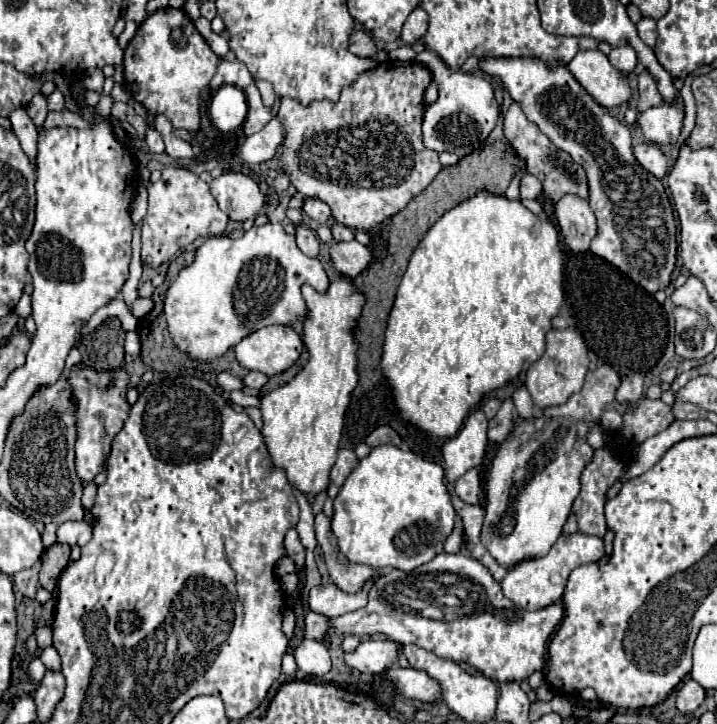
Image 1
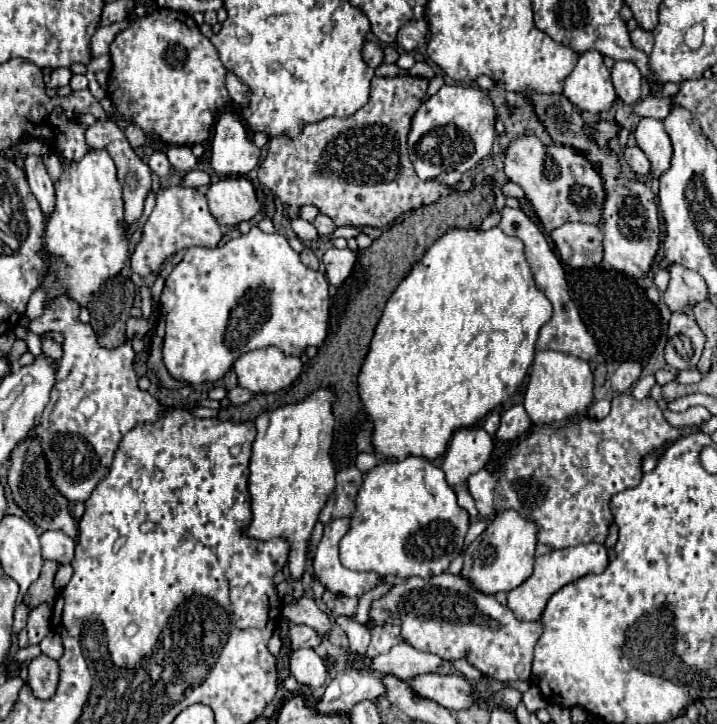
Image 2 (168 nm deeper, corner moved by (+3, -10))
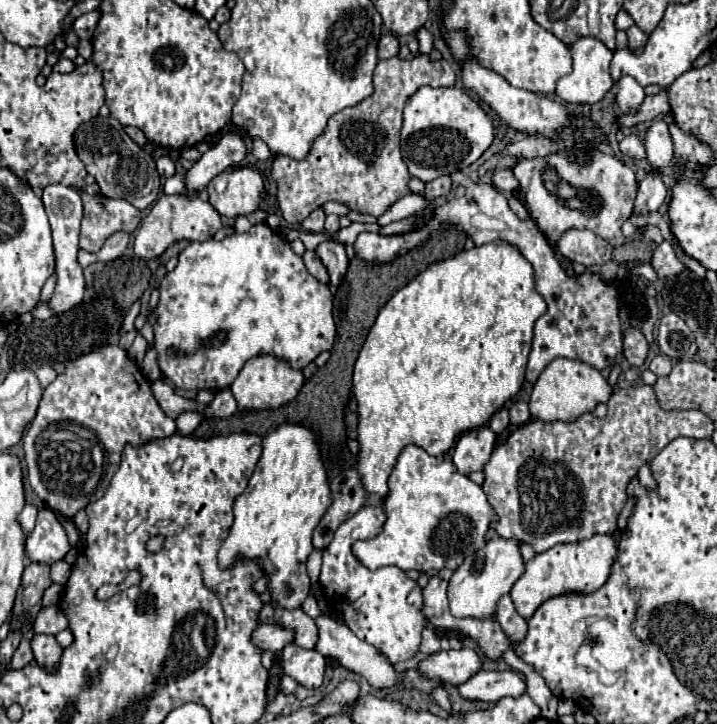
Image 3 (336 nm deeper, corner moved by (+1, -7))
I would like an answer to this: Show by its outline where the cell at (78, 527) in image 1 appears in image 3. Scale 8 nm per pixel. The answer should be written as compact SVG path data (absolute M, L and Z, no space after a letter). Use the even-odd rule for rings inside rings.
M40 509L34 531L26 535L26 555L32 563L52 565L70 551L70 543L62 523L50 509Z

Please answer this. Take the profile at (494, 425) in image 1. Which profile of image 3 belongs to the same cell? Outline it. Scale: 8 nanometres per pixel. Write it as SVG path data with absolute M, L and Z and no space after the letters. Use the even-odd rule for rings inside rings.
M516 401L516 403L510 407L510 423L518 427L518 425L524 425L528 419L530 419L528 403L524 403L524 401Z

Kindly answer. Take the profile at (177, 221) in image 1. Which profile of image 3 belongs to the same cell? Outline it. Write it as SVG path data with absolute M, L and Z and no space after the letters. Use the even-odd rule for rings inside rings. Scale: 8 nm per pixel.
M160 195L142 221L142 227L134 241L134 253L140 259L154 259L160 257L172 243L180 239L188 239L188 241L212 239L220 227L222 227L222 219L208 201L190 195Z

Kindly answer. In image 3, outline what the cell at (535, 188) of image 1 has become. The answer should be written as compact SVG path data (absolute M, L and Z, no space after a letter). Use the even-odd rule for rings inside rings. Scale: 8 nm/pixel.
M498 169L498 171L494 171L492 183L494 183L494 187L498 187L502 191L514 191L518 187L518 179L514 177L512 169Z

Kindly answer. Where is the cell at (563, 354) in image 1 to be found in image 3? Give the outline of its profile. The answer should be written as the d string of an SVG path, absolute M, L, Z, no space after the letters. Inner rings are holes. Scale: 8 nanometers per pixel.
M554 359L540 373L532 397L530 397L530 413L540 421L574 421L584 413L592 413L598 403L608 403L612 395L612 387L602 377L602 373L582 361L574 359Z

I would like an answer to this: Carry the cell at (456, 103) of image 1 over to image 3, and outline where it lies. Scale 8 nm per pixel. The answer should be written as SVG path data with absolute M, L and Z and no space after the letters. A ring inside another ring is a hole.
M420 87L404 105L400 141L410 175L428 183L472 165L494 141L494 123L462 89Z

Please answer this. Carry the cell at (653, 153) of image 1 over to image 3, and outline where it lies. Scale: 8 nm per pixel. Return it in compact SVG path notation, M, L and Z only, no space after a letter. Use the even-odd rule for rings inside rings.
M626 135L622 141L620 141L620 151L632 159L642 159L646 157L646 149L644 149L644 143L636 137L636 135Z

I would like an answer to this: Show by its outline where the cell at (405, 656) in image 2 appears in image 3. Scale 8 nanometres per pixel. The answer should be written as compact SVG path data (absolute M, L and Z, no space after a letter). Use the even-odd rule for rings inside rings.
M468 647L438 651L418 665L420 673L432 681L444 681L448 685L466 683L474 673L482 669L482 657Z

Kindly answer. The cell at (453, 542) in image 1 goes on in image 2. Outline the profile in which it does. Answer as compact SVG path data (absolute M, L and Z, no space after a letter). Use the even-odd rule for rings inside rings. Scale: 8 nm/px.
M465 486L459 493L457 493L458 504L464 508L470 515L471 522L478 519L478 511L475 506L473 498L470 496L468 488Z

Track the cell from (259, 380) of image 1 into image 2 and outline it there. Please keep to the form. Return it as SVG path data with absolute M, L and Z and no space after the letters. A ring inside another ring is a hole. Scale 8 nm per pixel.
M236 386L234 390L228 392L228 398L230 398L232 404L244 404L244 402L248 402L250 398L254 398L254 394L252 394L250 390L242 388L242 386Z

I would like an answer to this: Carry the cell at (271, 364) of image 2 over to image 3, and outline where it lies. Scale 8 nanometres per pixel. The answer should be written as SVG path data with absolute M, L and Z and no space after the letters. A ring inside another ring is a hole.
M262 355L262 357L250 359L244 365L244 369L238 373L236 381L232 383L230 391L232 391L240 411L248 411L248 409L266 411L266 409L278 409L278 407L290 403L298 395L302 385L304 385L302 371L292 369L282 359L276 359L276 357L270 357L270 355Z

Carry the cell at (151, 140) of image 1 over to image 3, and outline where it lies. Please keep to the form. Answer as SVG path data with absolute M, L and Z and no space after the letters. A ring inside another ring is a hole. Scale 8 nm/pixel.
M160 157L156 161L156 167L158 167L158 173L162 177L172 177L176 173L176 167L174 167L174 161L170 157Z

